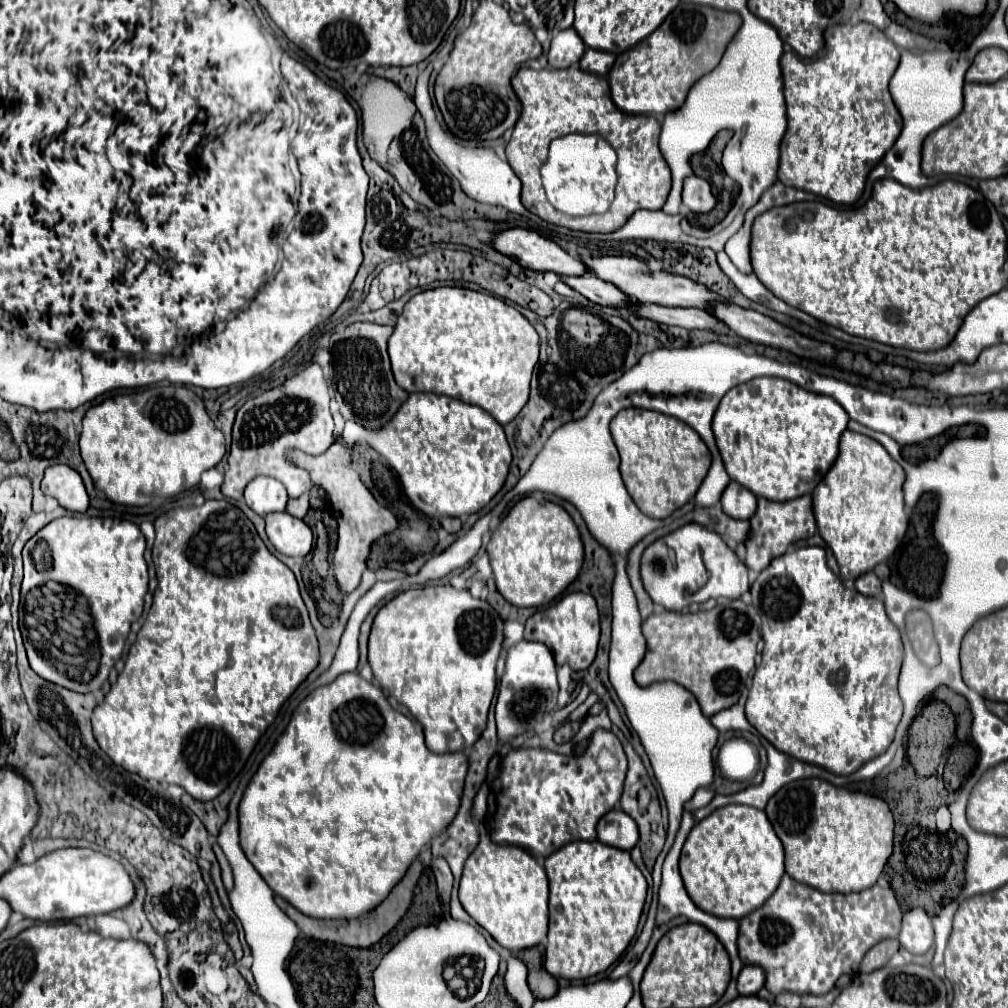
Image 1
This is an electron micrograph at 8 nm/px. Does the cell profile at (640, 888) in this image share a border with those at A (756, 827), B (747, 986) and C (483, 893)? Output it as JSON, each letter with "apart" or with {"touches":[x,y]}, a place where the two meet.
{"A":"apart","B":"apart","C":{"touches":[548,900]}}

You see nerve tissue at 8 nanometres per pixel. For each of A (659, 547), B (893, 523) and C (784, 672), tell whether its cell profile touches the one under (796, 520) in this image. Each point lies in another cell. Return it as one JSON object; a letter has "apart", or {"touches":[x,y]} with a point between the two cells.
{"A":{"touches":[747,566]},"B":{"touches":[813,513]},"C":{"touches":[775,558]}}

